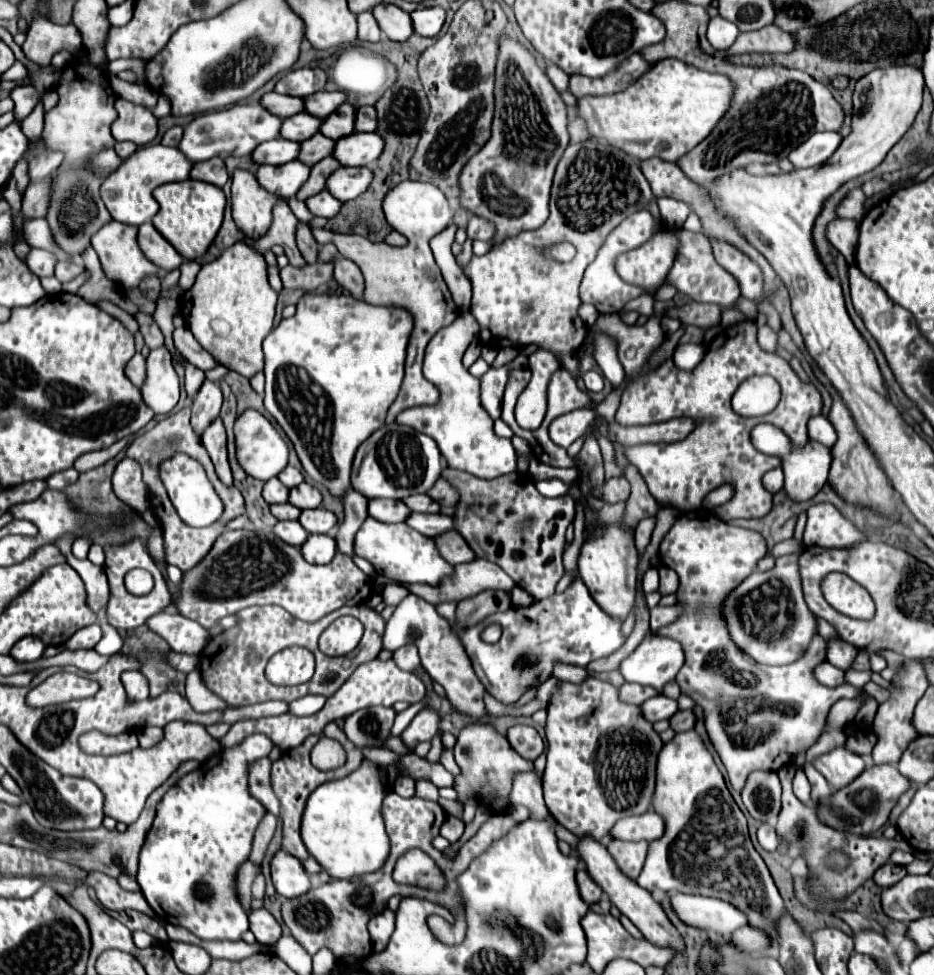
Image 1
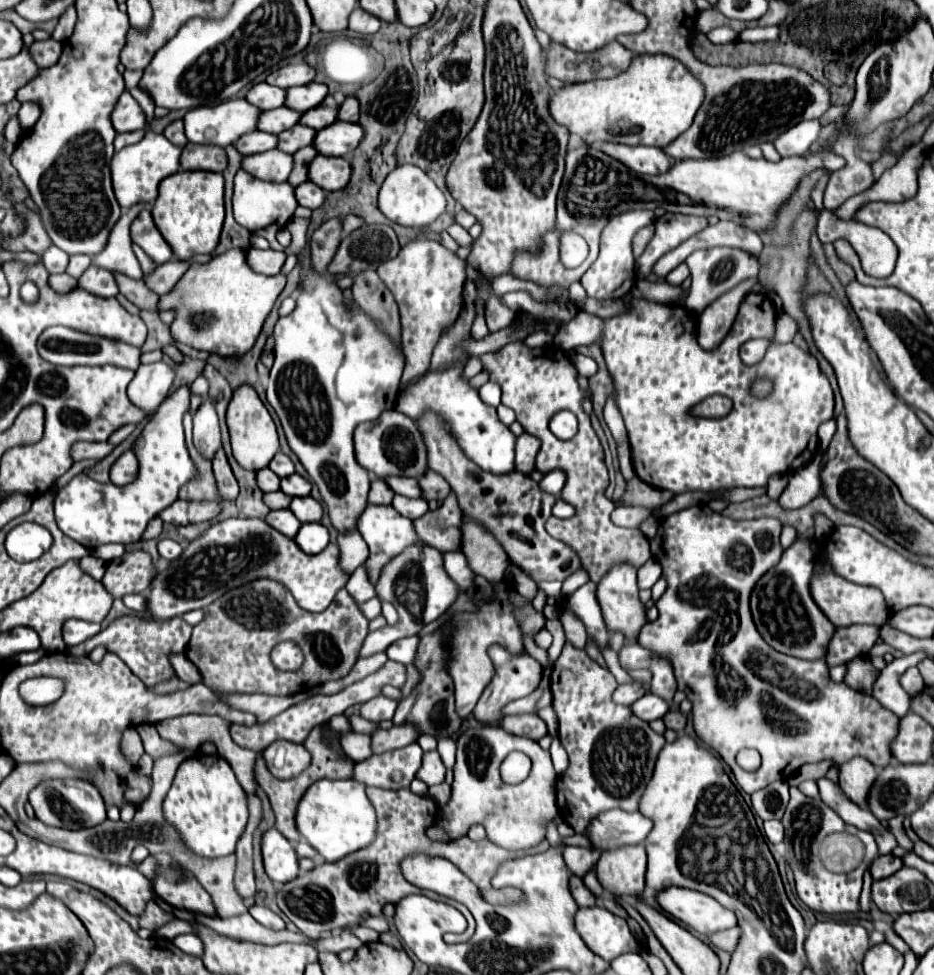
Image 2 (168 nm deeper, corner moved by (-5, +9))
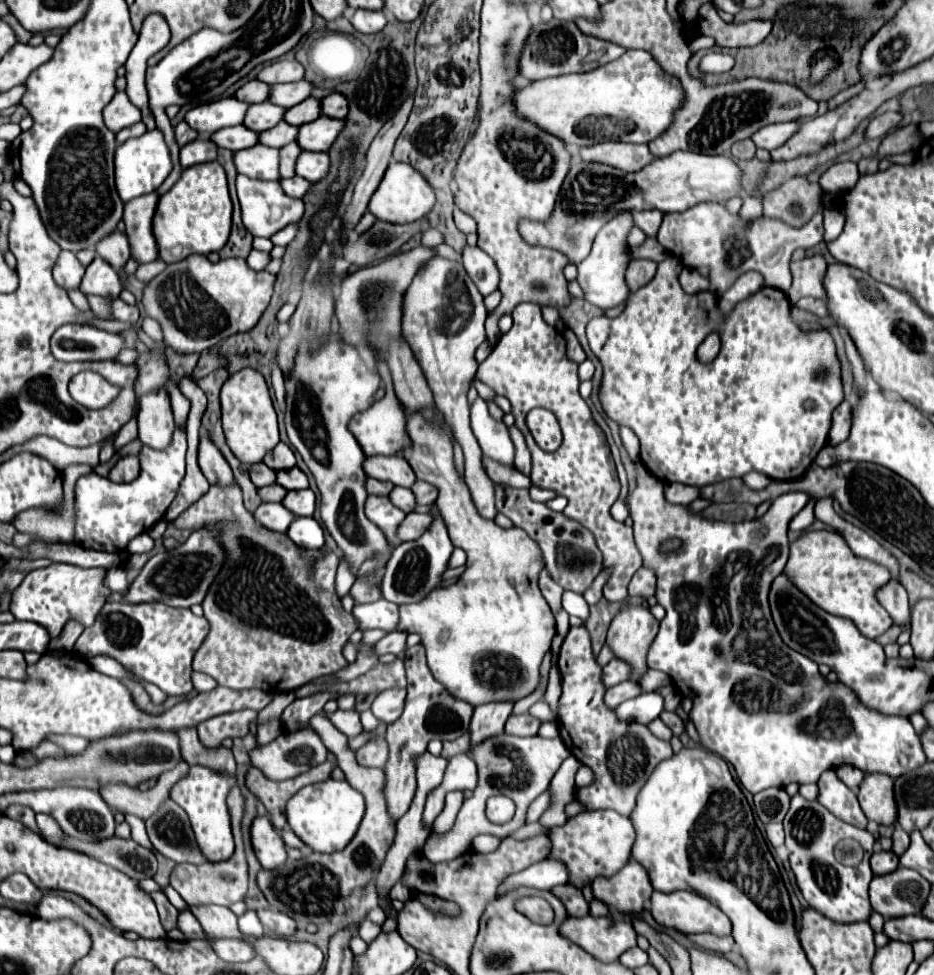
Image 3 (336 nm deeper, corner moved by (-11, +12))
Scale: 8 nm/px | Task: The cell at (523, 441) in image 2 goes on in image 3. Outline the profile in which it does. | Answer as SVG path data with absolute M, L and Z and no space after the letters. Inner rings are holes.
M509 426L509 434L511 434L511 440L515 444L515 468L523 474L529 474L531 472L531 454L527 450L527 444L525 444L525 438L523 434L515 428L515 426Z

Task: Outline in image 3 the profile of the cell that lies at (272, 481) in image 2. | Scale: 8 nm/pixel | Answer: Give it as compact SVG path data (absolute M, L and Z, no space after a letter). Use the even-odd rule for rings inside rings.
M263 462L249 466L249 478L253 480L253 484L255 484L257 488L275 484L275 472L273 472L269 466L265 466Z

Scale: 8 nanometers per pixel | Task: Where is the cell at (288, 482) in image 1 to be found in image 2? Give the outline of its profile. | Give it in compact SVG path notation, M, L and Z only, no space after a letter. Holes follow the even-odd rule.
M277 453L275 459L269 463L269 469L275 471L279 477L287 477L287 475L295 473L295 465L285 453Z

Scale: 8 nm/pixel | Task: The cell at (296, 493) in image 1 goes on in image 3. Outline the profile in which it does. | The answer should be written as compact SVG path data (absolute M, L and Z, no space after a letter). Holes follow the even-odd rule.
M295 466L289 470L281 470L277 472L277 484L281 484L285 490L301 490L301 488L309 488L307 476Z

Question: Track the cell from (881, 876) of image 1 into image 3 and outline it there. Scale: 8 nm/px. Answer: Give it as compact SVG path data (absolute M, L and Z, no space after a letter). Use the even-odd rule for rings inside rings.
M875 852L871 856L871 870L873 874L889 874L899 866L899 858L893 852Z

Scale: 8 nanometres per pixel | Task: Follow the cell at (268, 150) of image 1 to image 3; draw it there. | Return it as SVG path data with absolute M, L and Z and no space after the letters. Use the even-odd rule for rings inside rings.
M243 124L239 126L233 126L233 128L221 128L217 130L211 140L219 146L219 148L227 148L231 152L237 152L237 150L245 150L245 148L251 148L255 146L259 140L257 140L257 132L245 128Z

